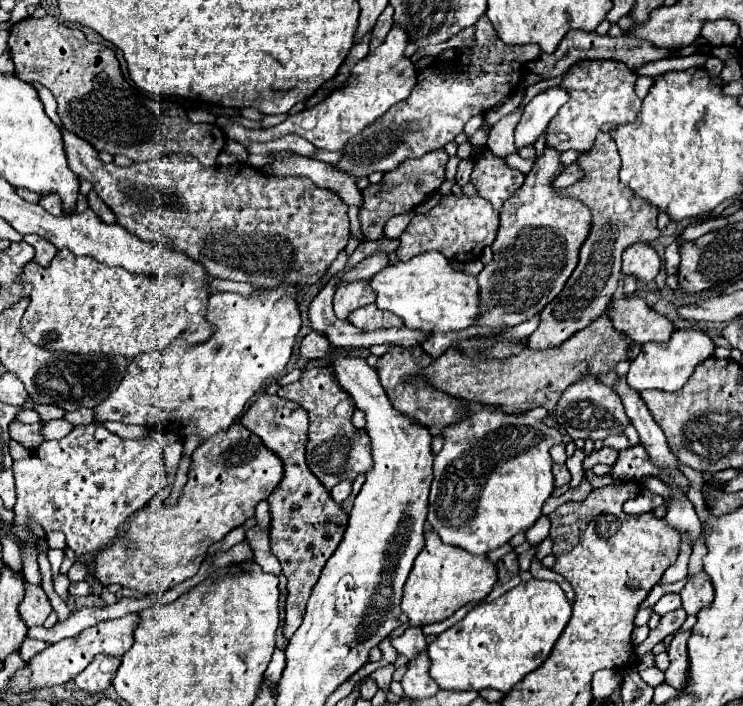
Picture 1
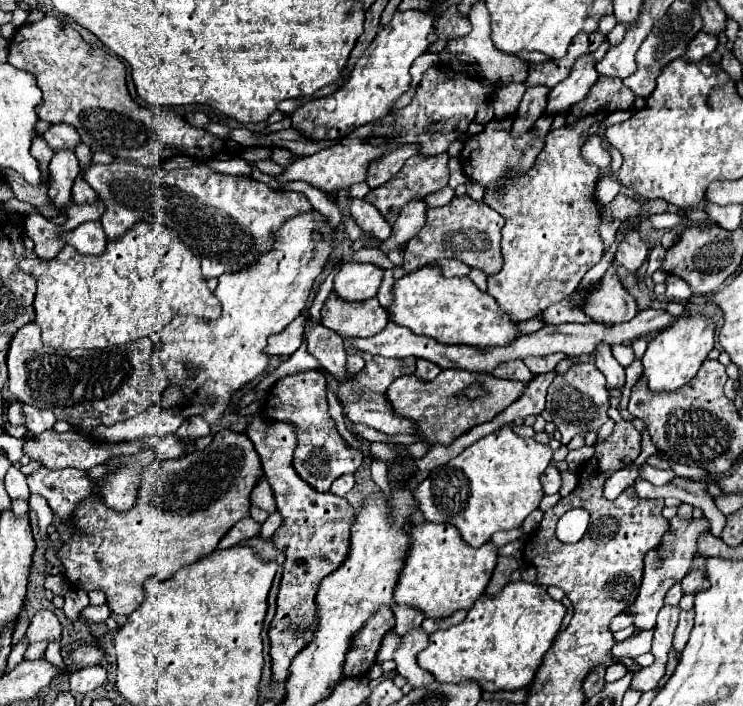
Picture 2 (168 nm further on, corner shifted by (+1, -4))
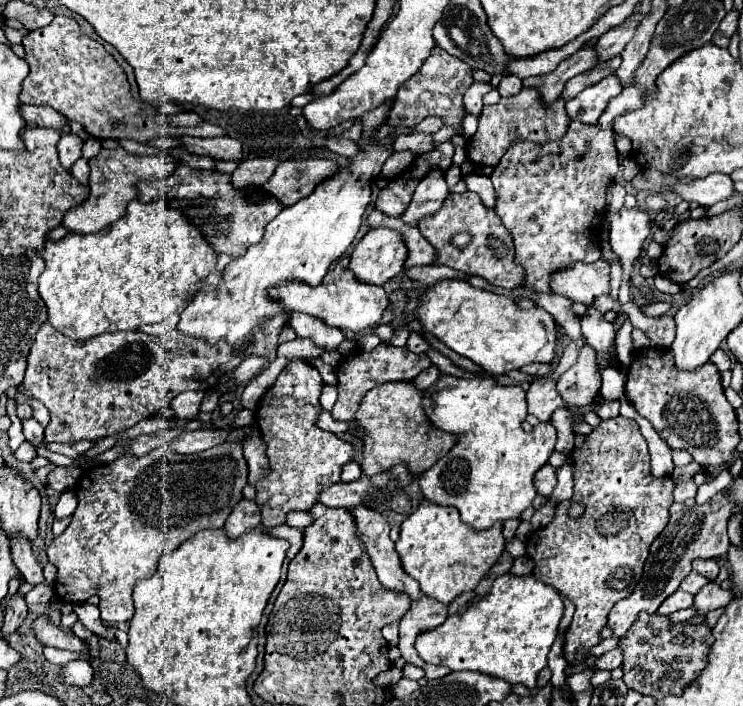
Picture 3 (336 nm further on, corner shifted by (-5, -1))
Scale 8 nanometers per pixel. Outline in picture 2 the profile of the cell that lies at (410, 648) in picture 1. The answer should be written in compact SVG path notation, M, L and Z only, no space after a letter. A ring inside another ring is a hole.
M394 604L392 612L396 614L396 628L394 628L394 630L396 630L398 634L410 632L412 628L420 628L420 624L422 624L422 620L424 620L422 612L416 610L416 608L404 608L404 606Z

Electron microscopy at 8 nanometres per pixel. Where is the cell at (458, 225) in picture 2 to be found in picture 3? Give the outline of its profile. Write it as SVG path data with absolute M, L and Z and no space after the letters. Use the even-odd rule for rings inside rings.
M466 191L462 195L448 195L442 209L430 217L424 217L418 223L418 229L422 237L426 237L428 243L438 251L436 265L448 265L456 271L478 275L508 291L524 285L524 269L514 261L514 241L510 231L492 209L482 205L476 193Z

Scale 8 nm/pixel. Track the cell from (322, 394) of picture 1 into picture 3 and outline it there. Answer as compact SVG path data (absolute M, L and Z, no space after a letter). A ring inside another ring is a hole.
M292 359L254 409L256 425L266 441L270 469L270 473L256 483L256 503L262 509L262 527L266 529L286 525L286 515L290 511L312 509L318 491L338 483L342 465L354 457L354 447L350 443L344 443L334 433L326 433L316 427L316 419L322 411L318 401L320 389L320 373L308 361Z

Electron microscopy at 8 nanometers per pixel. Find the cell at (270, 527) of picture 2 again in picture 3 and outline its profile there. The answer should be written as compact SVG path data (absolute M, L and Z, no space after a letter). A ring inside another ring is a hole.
M292 511L287 515L286 520L290 527L305 528L313 523L314 518L309 512Z

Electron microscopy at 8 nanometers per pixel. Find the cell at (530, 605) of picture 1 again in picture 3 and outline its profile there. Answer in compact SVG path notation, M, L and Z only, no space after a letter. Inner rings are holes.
M504 573L492 583L490 591L480 601L466 607L464 611L450 615L440 627L422 631L418 635L416 649L418 649L418 655L426 663L444 665L450 671L464 671L464 669L478 671L478 673L506 679L512 685L522 683L522 685L534 689L538 673L548 665L548 653L556 639L562 613L564 613L564 603L562 603L562 597L558 591L554 591L552 587L534 579L532 575L516 577L512 573Z

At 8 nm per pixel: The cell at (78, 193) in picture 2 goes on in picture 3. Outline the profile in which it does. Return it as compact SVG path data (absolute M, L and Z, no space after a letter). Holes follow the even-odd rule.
M80 157L80 159L72 165L70 173L72 173L82 185L88 185L88 173L90 173L90 169L88 169L88 161L86 161L84 157Z

